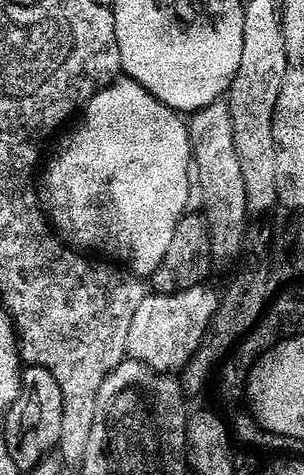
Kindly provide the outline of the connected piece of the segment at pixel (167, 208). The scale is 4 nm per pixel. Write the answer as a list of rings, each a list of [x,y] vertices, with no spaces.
[[[125,74],[119,75],[111,80],[110,83],[103,84],[102,87],[97,88],[87,98],[77,120],[78,125],[59,142],[58,149],[54,152],[54,157],[46,164],[46,177],[43,180],[41,177],[40,180],[41,187],[42,184],[46,187],[46,196],[44,192],[44,208],[48,213],[49,223],[57,229],[61,239],[67,245],[77,246],[79,249],[89,250],[94,254],[101,254],[103,257],[125,266],[139,278],[149,277],[154,267],[160,262],[160,258],[164,256],[164,250],[168,250],[168,242],[172,240],[172,234],[178,225],[178,217],[183,215],[184,212],[182,199],[186,196],[186,168],[188,172],[192,164],[190,139],[186,129],[187,121],[179,113],[175,112],[173,108],[168,107],[164,102],[160,102],[152,94],[148,94],[148,90],[144,90],[144,86],[140,86],[140,82],[131,80]]]

